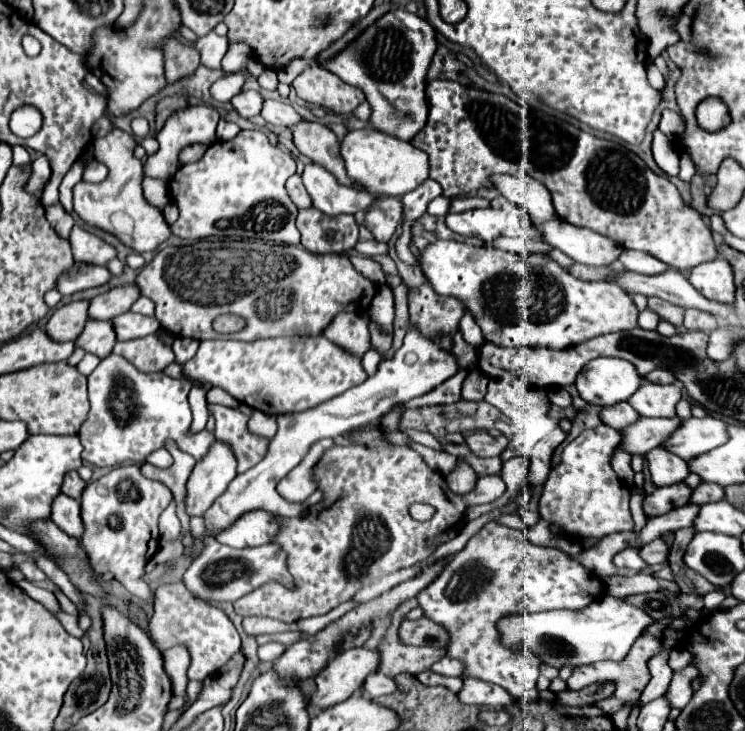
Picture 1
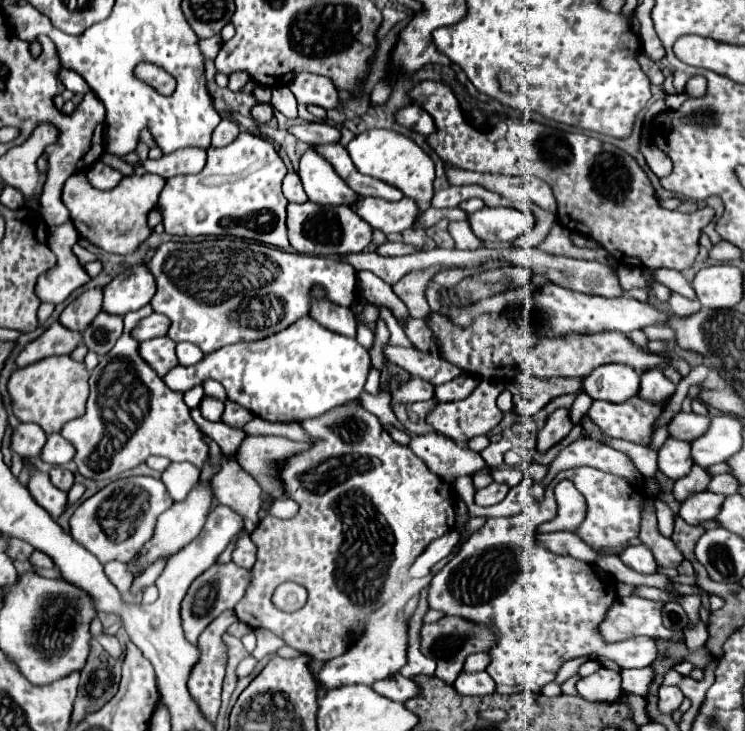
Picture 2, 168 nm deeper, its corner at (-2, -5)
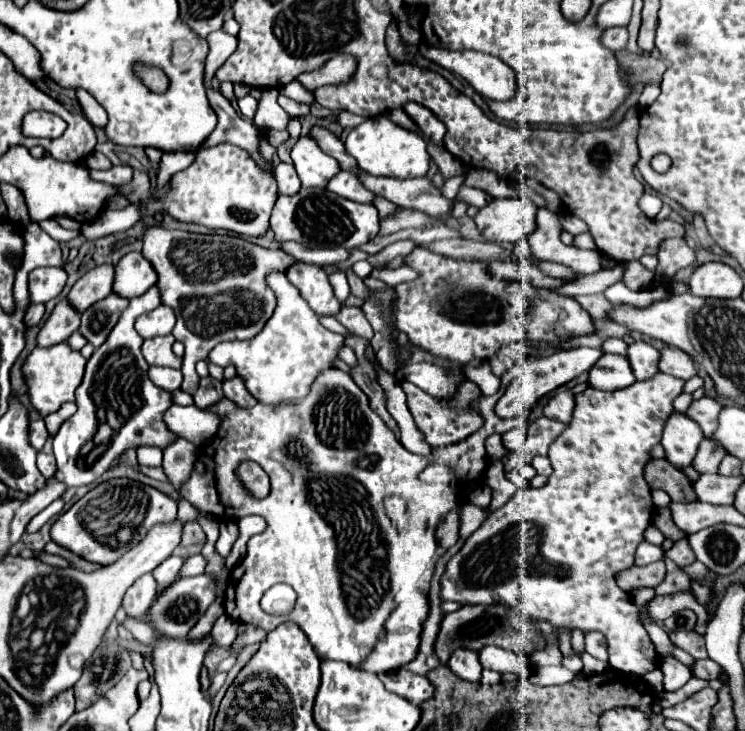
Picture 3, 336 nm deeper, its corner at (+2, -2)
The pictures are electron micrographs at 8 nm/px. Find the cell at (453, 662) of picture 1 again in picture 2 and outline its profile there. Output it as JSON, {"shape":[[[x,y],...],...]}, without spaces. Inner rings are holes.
{"shape":[[[473,653],[465,659],[465,665],[463,665],[463,671],[469,671],[469,673],[475,673],[475,671],[485,671],[485,667],[489,665],[489,655],[487,653]]]}

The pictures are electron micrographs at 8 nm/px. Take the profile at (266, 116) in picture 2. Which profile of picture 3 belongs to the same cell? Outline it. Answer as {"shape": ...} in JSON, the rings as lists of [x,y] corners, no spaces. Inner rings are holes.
{"shape":[[[275,88],[263,90],[263,98],[259,102],[259,110],[253,118],[255,126],[259,130],[287,130],[287,124],[293,116],[289,116],[279,104],[277,104],[279,92]]]}

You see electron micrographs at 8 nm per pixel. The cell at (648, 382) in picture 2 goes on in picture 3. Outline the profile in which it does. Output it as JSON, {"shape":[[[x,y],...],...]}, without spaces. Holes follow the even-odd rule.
{"shape":[[[637,340],[637,342],[629,344],[627,358],[631,362],[631,368],[633,368],[633,374],[635,374],[637,380],[647,380],[659,370],[657,368],[659,352],[651,344],[647,344],[643,340]]]}

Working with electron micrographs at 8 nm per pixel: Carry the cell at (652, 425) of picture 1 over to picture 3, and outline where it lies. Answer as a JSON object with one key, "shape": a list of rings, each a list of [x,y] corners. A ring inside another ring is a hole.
{"shape":[[[703,396],[701,400],[691,402],[691,406],[687,410],[687,416],[693,418],[695,422],[699,422],[705,436],[711,436],[717,430],[717,416],[719,416],[721,408],[723,406],[715,398]]]}

